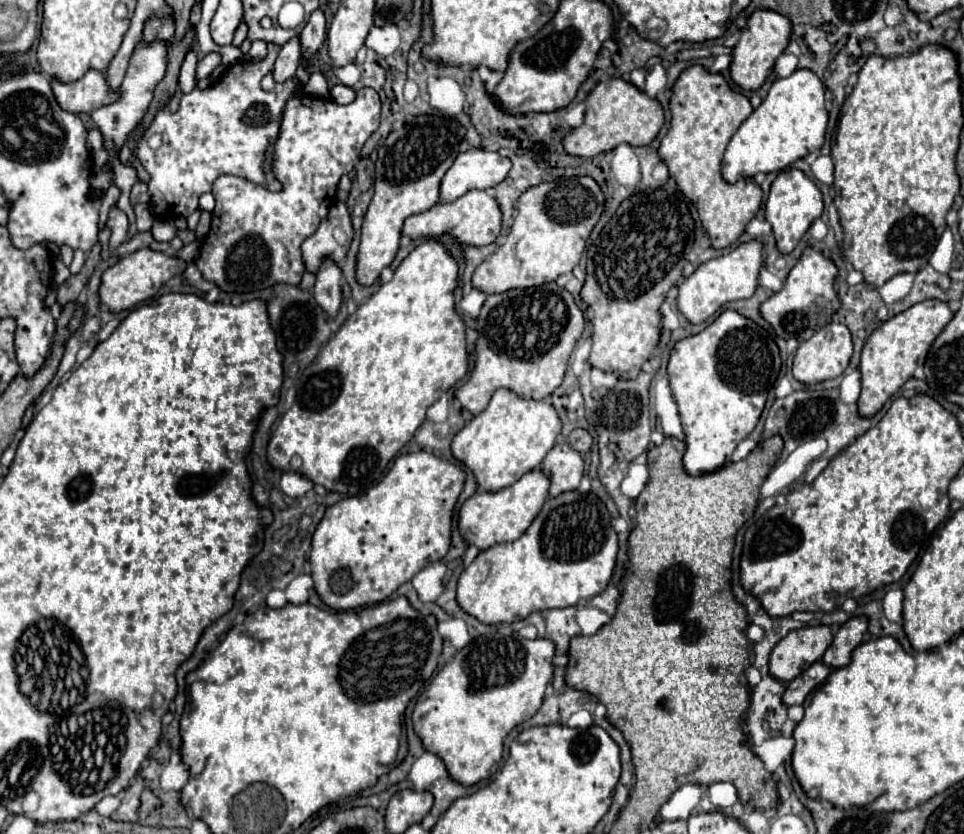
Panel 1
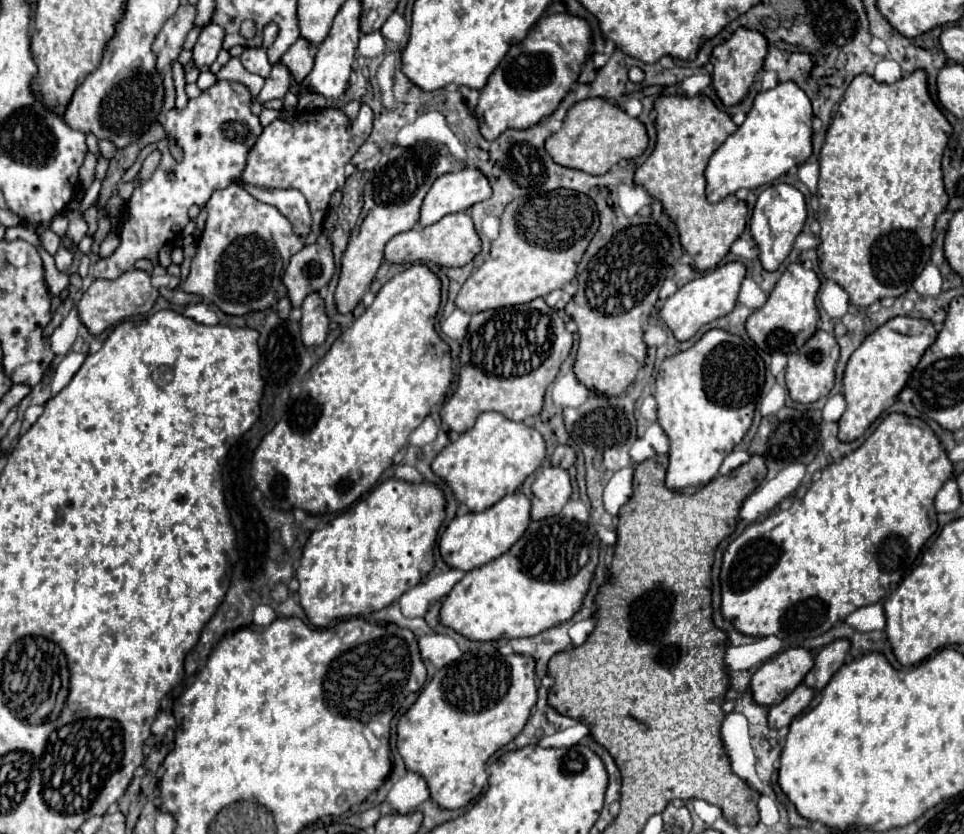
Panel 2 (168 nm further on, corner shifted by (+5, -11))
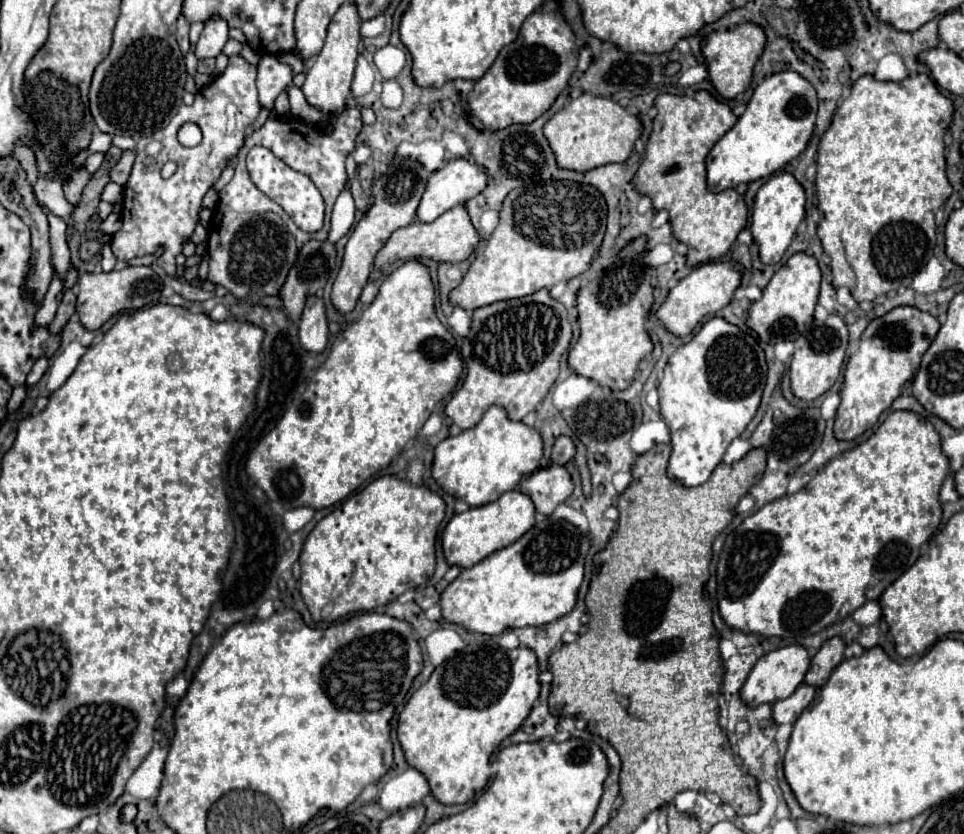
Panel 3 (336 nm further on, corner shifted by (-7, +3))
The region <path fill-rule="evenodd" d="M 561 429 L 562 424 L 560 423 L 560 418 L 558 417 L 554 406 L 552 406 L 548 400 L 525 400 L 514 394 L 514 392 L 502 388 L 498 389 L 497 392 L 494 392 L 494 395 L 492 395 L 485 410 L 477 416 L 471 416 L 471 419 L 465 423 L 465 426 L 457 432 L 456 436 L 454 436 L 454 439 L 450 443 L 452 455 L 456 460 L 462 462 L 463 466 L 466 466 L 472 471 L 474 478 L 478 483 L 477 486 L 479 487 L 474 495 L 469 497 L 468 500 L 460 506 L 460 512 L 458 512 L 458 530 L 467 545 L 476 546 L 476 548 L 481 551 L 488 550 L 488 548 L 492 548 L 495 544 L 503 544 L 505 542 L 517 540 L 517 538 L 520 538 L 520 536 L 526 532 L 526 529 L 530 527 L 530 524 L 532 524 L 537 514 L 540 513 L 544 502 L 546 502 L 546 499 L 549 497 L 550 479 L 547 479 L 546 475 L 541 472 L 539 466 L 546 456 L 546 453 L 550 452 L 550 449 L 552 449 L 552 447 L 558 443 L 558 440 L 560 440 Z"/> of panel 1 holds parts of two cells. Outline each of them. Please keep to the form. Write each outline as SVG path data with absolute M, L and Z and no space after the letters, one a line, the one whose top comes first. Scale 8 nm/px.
M506 390L494 392L488 406L465 423L450 443L452 455L470 469L478 490L499 492L524 474L539 469L547 452L560 440L562 424L548 400L525 400Z
M535 469L499 492L477 490L460 506L458 512L458 530L464 542L482 551L495 544L517 540L540 513L549 497L549 487L550 479L547 479L540 469Z

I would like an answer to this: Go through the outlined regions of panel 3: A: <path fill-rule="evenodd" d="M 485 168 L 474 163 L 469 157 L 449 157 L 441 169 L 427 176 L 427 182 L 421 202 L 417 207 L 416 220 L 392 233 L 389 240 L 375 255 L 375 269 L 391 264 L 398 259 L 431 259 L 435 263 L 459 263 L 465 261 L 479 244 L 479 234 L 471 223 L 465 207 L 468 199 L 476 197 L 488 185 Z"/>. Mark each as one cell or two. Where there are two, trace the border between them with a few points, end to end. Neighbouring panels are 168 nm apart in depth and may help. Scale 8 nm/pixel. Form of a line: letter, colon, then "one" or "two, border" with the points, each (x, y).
A: two, border (463, 204), (457, 204), (445, 210), (430, 222), (416, 220)

